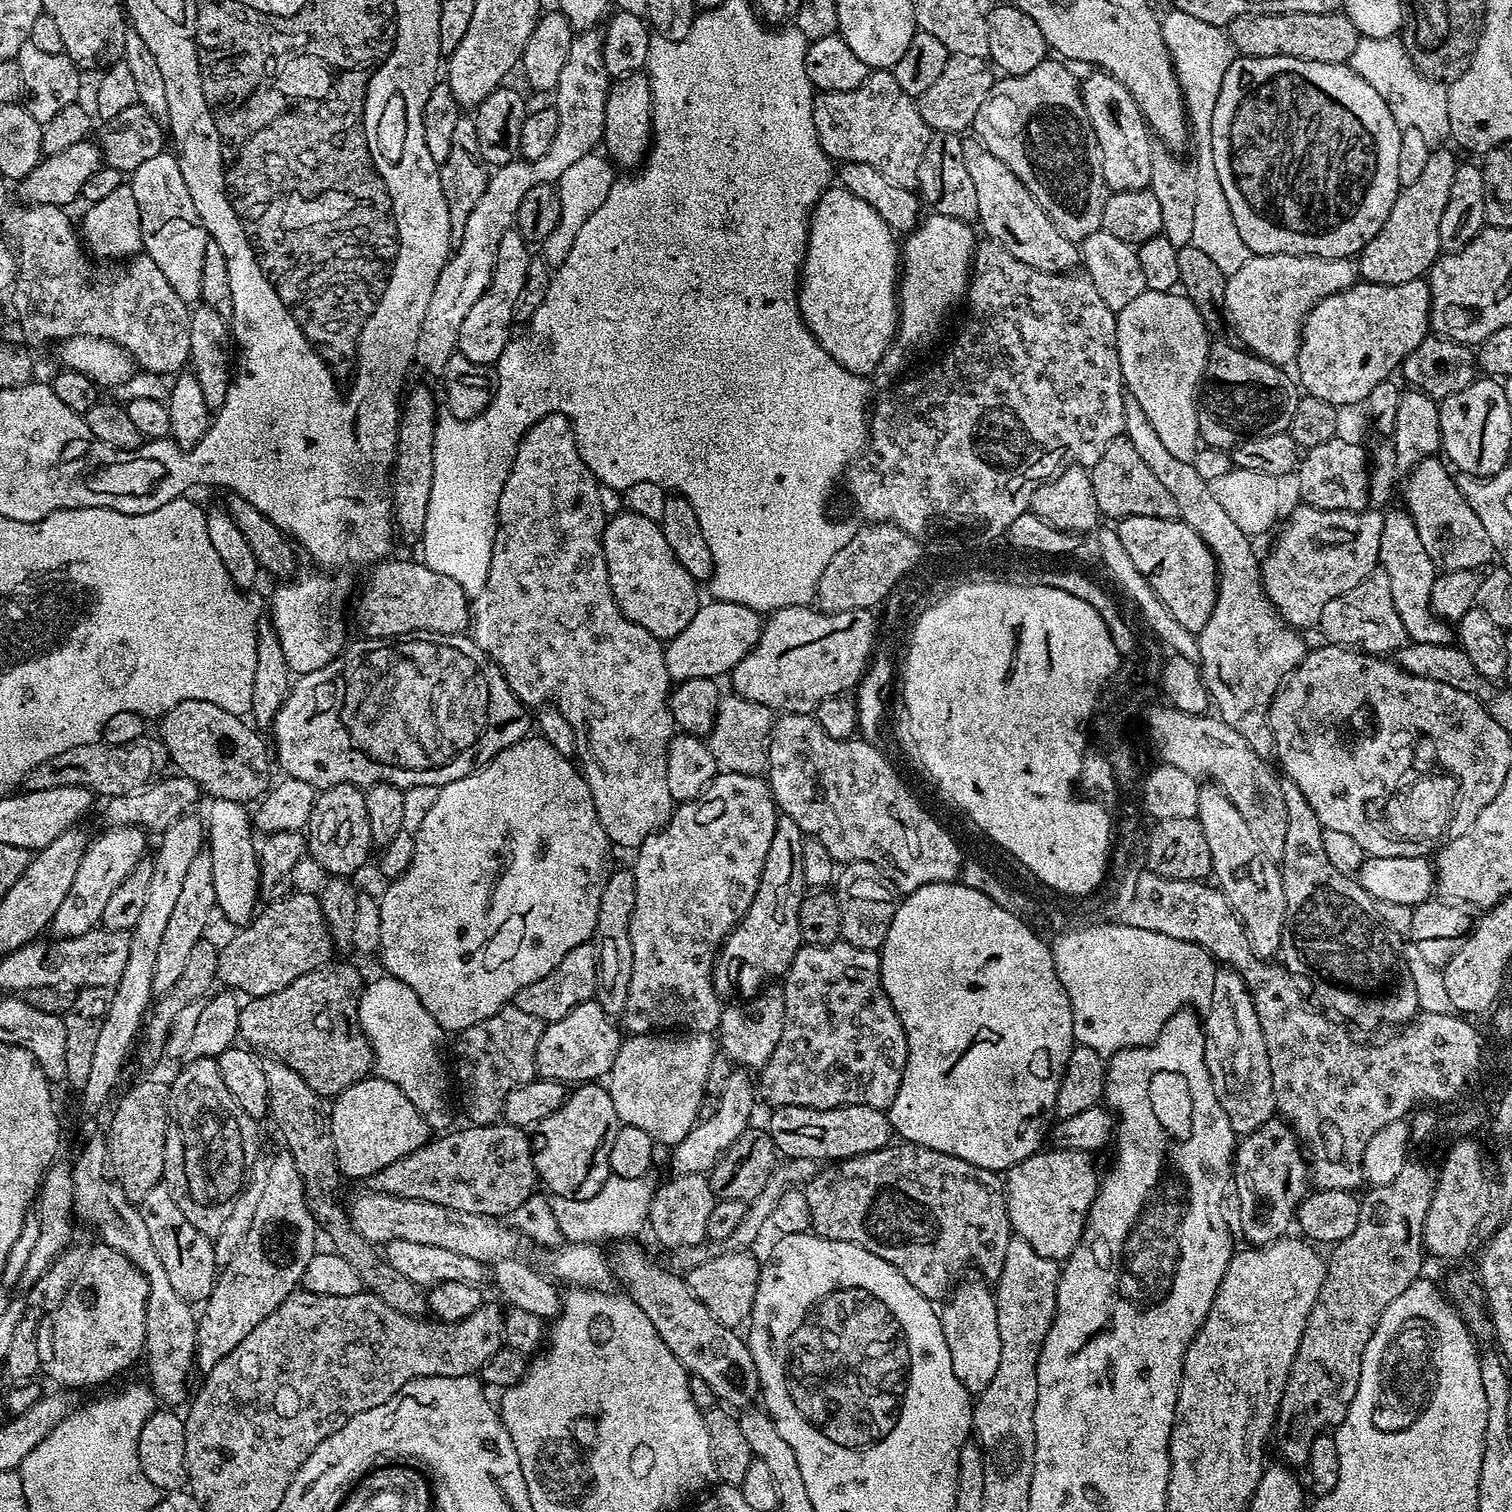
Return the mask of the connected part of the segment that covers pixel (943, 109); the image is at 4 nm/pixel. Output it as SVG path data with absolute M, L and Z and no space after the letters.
M949 55L946 68L938 74L930 88L918 97L920 113L929 129L967 133L974 122L974 114L978 114L978 106L986 102L986 94L990 94L992 89L994 75L992 76L991 71L993 72L993 69L979 57Z

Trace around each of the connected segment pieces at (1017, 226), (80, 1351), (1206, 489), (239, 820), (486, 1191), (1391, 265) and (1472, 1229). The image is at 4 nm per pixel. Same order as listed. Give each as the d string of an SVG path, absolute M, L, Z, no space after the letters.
M975 138L962 139L962 158L966 158L966 171L974 181L974 191L978 193L978 224L984 227L983 235L987 239L998 241L1003 248L1010 250L1010 254L1014 254L1014 258L1018 258L1018 262L1026 262L1026 266L1034 266L1043 272L1066 272L1081 263L1079 247L1067 240L1058 226L1054 226L1046 210L1038 206L1034 194L1026 190L1024 183L1014 174L1014 170L1010 170L1010 166L1006 166L1006 162L998 162L998 158L994 158L994 154L990 154L990 150L986 150L986 146Z
M96 1242L85 1251L82 1270L78 1278L68 1288L66 1298L57 1306L52 1320L52 1357L47 1357L46 1372L53 1376L65 1389L92 1388L112 1379L119 1372L130 1367L136 1359L141 1359L146 1338L146 1302L148 1301L148 1283L146 1278L126 1258L110 1246Z
M1125 395L1126 422L1124 436L1142 457L1142 462L1162 482L1178 506L1178 517L1206 542L1216 559L1216 601L1214 610L1202 626L1196 645L1200 651L1198 667L1208 695L1214 705L1215 715L1238 730L1242 738L1254 750L1254 754L1265 758L1273 755L1272 731L1268 725L1268 707L1276 691L1295 668L1306 660L1306 640L1297 629L1284 623L1280 613L1268 600L1265 581L1260 579L1258 552L1252 549L1253 541L1226 514L1226 510L1214 498L1209 481L1203 480L1195 470L1192 460L1179 460L1166 450L1158 439L1146 410L1138 406L1138 398Z
M229 800L211 801L206 815L206 851L214 866L214 898L216 908L236 926L243 926L252 919L258 908L260 895L260 862L258 844L254 837L254 820L249 809Z
M497 1122L495 1124L474 1124L445 1131L434 1142L424 1144L410 1155L390 1162L382 1170L370 1177L371 1191L387 1196L400 1196L403 1200L421 1200L431 1204L441 1204L450 1210L462 1210L466 1214L478 1214L493 1218L508 1218L512 1212L526 1204L538 1188L536 1157L533 1141L528 1141L525 1129Z
M1431 150L1420 175L1412 183L1400 186L1394 206L1390 206L1390 214L1386 214L1380 225L1347 253L1347 265L1351 271L1353 268L1359 283L1402 284L1415 281L1423 272L1440 244L1439 214L1446 199L1453 165L1453 157Z
M1460 1138L1448 1148L1448 1153L1444 1156L1444 1161L1440 1164L1440 1172L1438 1168L1438 1175L1434 1180L1434 1187L1432 1190L1432 1201L1430 1202L1430 1210L1426 1214L1426 1222L1424 1223L1424 1246L1429 1257L1437 1256L1440 1260L1456 1260L1459 1256L1464 1256L1468 1252L1468 1247L1472 1244L1472 1239L1476 1236L1476 1231L1480 1228L1480 1223L1484 1220L1484 1215L1488 1212L1488 1176L1484 1173L1484 1156L1480 1153L1480 1144L1476 1138Z

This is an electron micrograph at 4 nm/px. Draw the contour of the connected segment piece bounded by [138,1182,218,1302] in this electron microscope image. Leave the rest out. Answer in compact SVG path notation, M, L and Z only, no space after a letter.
M163 1182L156 1184L154 1190L146 1194L146 1198L138 1202L138 1207L142 1222L146 1222L150 1239L154 1242L158 1259L170 1278L170 1286L174 1286L174 1290L178 1290L178 1294L186 1301L207 1301L208 1295L212 1293L214 1273L218 1268L212 1249L213 1241L206 1234L202 1234L198 1226L193 1226L186 1219L186 1214L182 1214L178 1202L174 1202L174 1194L170 1194L168 1185Z

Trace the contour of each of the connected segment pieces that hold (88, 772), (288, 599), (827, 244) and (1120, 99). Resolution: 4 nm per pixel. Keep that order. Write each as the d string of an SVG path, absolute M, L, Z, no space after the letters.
M145 734L134 742L125 744L83 744L74 746L62 754L54 754L54 758L46 758L46 762L38 762L34 770L24 775L22 785L24 792L34 790L54 790L54 786L82 786L92 789L97 797L107 798L118 794L130 794L130 790L138 790L138 786L151 784L161 775L164 767L169 767L168 751L164 749L164 741Z
M312 576L301 584L288 583L292 582L281 583L284 585L273 594L270 613L276 637L282 644L282 654L292 670L311 670L326 666L344 651L349 639L344 607L348 604L352 580L348 576L340 576L337 580L331 580L328 576Z
M829 186L821 192L820 201L813 206L812 215L808 218L808 245L804 251L804 265L800 267L800 287L798 289L800 317L804 319L817 342L826 350L826 354L830 354L830 358L834 358L834 362L846 366L846 370L850 370L854 374L867 377L868 372L874 371L875 368L879 369L884 363L885 354L895 341L898 319L898 277L901 267L902 248L898 243L897 233L892 231L891 226L882 218L882 214L878 214L878 210L874 210L874 206L862 202L862 198L858 198L858 194L852 194L850 190L839 186Z
M1092 70L1088 77L1083 77L1080 93L1090 118L1090 126L1098 138L1102 174L1112 192L1142 190L1151 182L1151 154L1154 147L1148 122L1145 120L1138 102L1109 72Z

